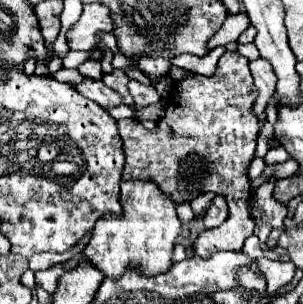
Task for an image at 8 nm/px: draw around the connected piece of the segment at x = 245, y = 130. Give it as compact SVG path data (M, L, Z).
M224 53L216 65L212 77L188 75L182 83L172 85L172 93L166 103L166 115L158 121L154 131L146 131L136 119L118 121L118 131L124 141L126 165L122 177L152 177L172 201L184 203L204 191L202 183L218 187L218 193L226 197L230 213L222 227L206 229L194 241L194 255L212 257L218 251L240 251L244 241L254 233L254 219L248 209L250 181L246 167L252 161L258 139L258 117L254 113L254 101L258 89L252 83L248 59L240 53Z

